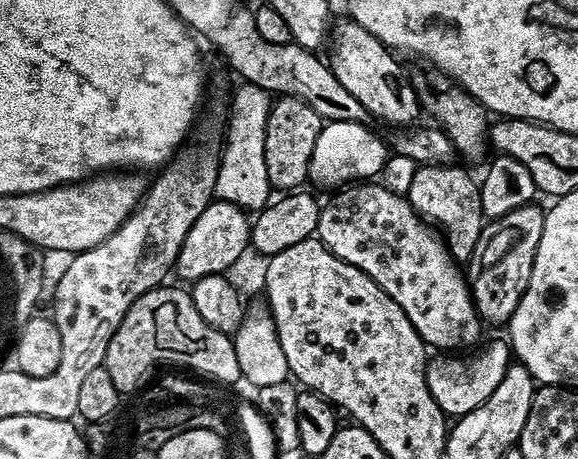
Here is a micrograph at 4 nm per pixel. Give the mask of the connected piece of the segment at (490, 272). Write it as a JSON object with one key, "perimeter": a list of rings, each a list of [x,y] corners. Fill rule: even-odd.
{"perimeter":[[[524,204],[511,210],[511,214],[490,219],[479,234],[479,242],[475,242],[475,250],[467,261],[467,279],[473,304],[486,325],[508,325],[515,314],[515,306],[519,306],[527,290],[527,282],[531,282],[531,270],[535,266],[539,238],[543,238],[546,213],[539,204]]]}

